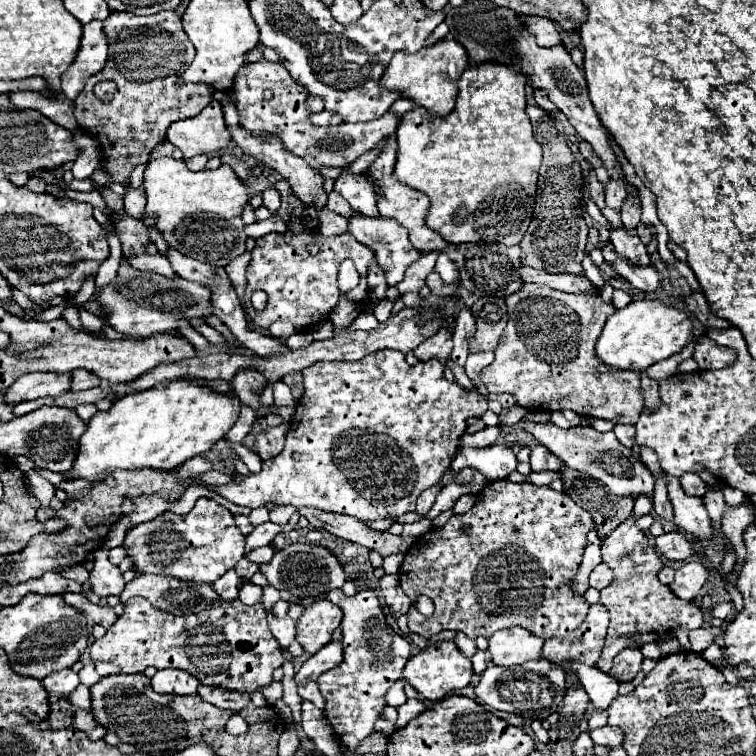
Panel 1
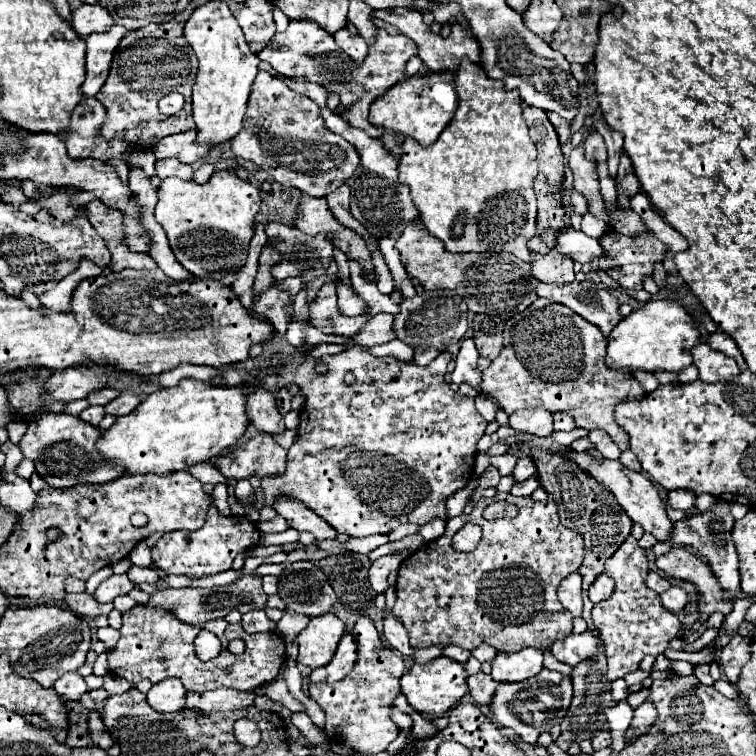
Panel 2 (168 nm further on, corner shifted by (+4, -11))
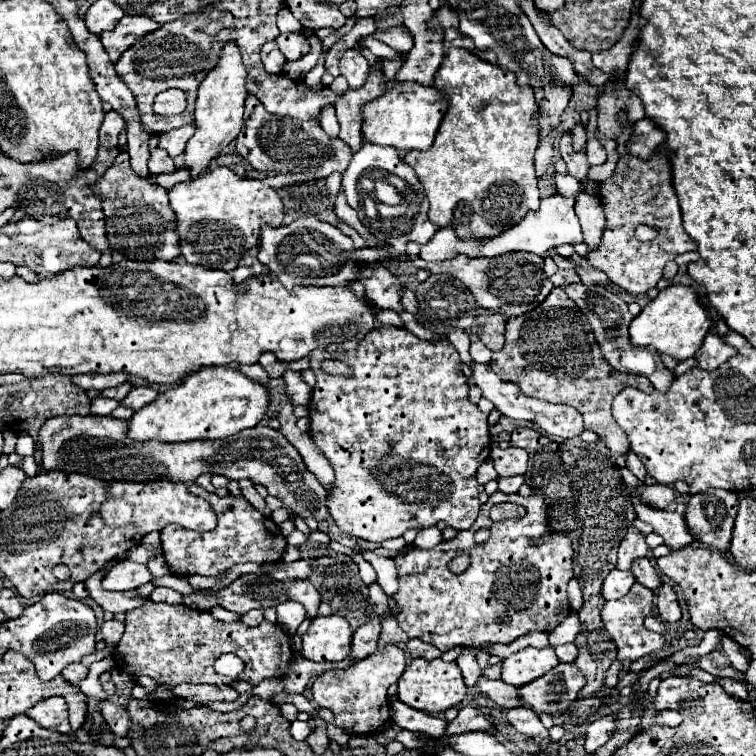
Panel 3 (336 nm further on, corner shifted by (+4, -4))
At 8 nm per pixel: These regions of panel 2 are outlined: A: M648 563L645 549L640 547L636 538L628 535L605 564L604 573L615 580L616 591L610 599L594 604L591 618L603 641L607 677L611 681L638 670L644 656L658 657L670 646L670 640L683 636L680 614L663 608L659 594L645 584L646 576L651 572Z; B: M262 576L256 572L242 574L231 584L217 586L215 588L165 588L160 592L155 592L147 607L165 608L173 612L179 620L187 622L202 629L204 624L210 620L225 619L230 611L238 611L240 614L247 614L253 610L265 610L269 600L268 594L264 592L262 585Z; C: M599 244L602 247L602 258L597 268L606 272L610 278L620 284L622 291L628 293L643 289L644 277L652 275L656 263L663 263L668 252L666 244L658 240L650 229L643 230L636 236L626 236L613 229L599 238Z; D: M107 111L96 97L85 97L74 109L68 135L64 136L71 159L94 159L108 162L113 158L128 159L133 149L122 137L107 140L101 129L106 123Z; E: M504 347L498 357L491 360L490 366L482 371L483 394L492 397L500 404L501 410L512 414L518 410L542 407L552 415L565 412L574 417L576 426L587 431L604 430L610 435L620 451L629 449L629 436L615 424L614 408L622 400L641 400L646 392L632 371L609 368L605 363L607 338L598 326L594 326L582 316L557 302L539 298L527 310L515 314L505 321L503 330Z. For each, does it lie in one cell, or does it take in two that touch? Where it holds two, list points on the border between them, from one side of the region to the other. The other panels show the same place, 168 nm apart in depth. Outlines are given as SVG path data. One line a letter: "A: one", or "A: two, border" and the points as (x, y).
A: one
B: one
C: one
D: one
E: one

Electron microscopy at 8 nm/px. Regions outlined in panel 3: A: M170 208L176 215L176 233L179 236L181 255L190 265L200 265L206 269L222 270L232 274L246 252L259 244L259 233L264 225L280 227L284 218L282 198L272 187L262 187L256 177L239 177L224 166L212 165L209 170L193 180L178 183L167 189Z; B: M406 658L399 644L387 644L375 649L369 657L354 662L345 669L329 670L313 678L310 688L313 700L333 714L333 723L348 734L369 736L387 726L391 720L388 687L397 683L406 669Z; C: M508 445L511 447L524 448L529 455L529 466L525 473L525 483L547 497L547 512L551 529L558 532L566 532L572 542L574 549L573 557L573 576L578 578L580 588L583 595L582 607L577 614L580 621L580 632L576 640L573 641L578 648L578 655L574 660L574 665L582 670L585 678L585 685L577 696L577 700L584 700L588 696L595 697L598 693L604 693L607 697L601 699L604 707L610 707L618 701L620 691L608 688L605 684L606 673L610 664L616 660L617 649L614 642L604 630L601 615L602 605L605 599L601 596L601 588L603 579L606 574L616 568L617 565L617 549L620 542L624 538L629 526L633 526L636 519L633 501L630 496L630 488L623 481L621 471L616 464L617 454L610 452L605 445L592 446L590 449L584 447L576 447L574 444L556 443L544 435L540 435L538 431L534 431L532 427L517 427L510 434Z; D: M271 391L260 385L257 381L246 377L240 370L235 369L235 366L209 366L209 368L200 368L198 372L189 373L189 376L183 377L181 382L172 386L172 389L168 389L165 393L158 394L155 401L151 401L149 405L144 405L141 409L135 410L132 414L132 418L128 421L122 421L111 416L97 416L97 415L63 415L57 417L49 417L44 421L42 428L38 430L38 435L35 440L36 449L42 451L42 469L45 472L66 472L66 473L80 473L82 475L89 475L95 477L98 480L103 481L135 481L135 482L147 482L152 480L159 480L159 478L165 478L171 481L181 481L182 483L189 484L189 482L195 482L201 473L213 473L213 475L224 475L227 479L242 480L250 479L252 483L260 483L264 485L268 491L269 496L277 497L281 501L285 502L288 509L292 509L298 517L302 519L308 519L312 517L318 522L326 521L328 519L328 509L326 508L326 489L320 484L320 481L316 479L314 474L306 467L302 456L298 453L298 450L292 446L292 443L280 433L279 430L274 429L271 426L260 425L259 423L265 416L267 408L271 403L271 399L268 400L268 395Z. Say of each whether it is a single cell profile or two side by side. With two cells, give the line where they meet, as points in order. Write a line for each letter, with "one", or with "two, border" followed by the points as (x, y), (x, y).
A: one
B: one
C: one
D: two, border (127, 421), (125, 434), (131, 439), (163, 443), (224, 439), (243, 428), (259, 424)

